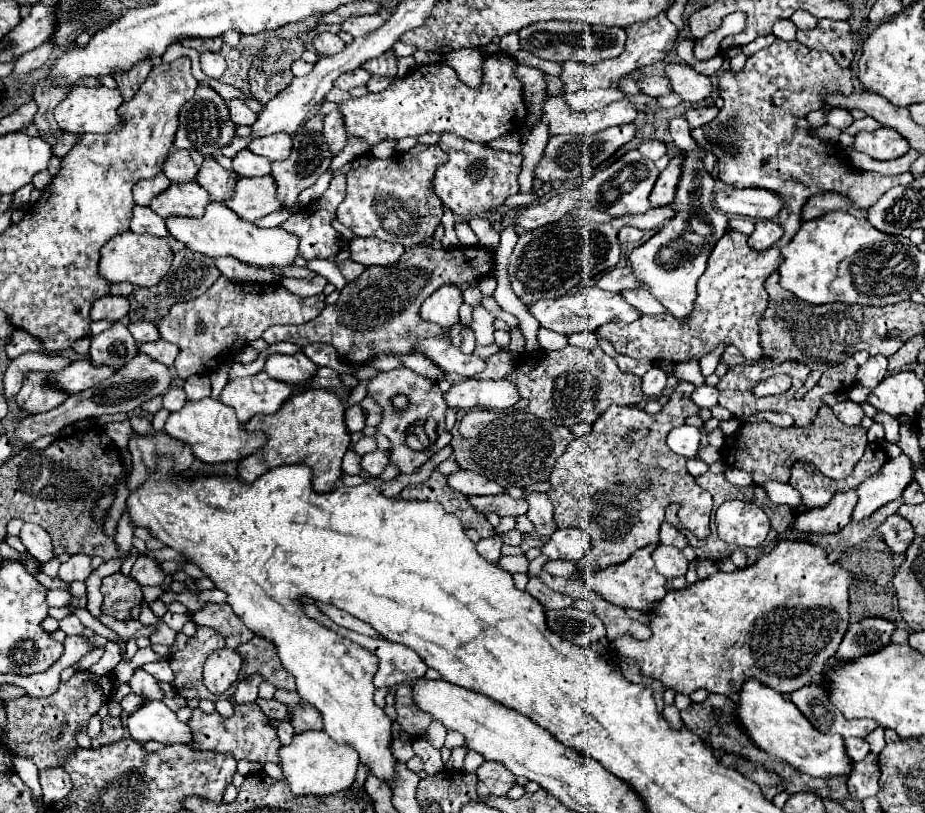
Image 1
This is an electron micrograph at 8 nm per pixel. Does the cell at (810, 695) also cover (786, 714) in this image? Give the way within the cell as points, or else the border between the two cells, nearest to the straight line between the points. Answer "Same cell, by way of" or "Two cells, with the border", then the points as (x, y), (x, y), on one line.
Two cells, with the border (789, 699), (806, 716), (806, 719), (810, 721), (814, 729), (817, 729), (820, 733), (836, 734), (844, 739)

